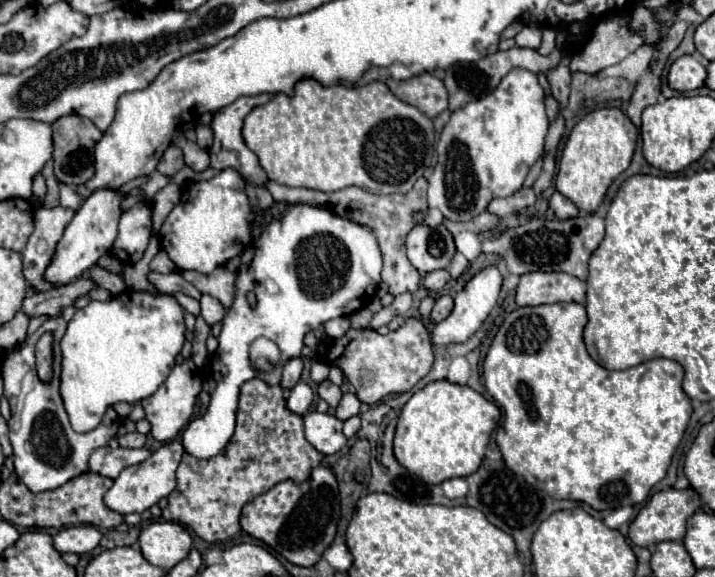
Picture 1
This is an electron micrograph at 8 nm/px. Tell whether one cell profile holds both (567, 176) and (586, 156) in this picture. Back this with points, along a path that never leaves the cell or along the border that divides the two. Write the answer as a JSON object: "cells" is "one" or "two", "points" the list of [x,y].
{"cells":"one","points":[[578,169]]}

